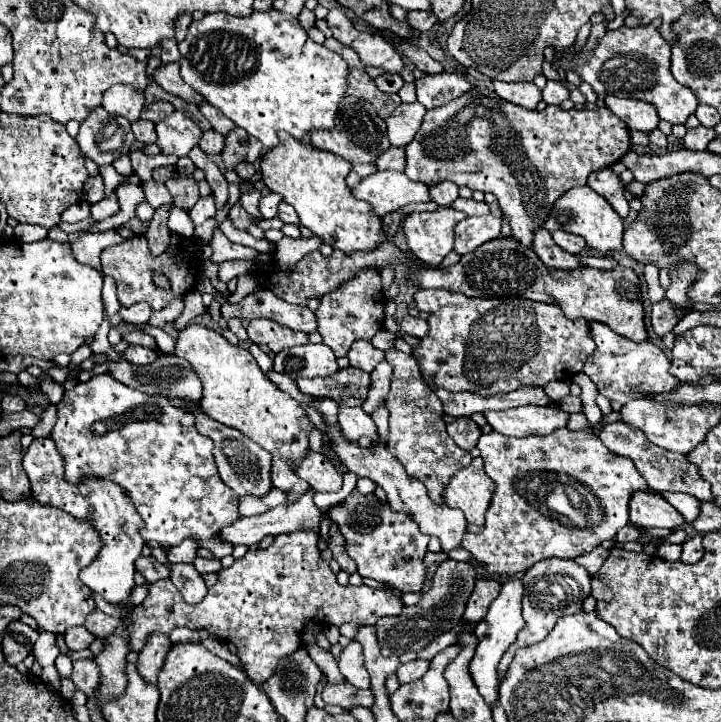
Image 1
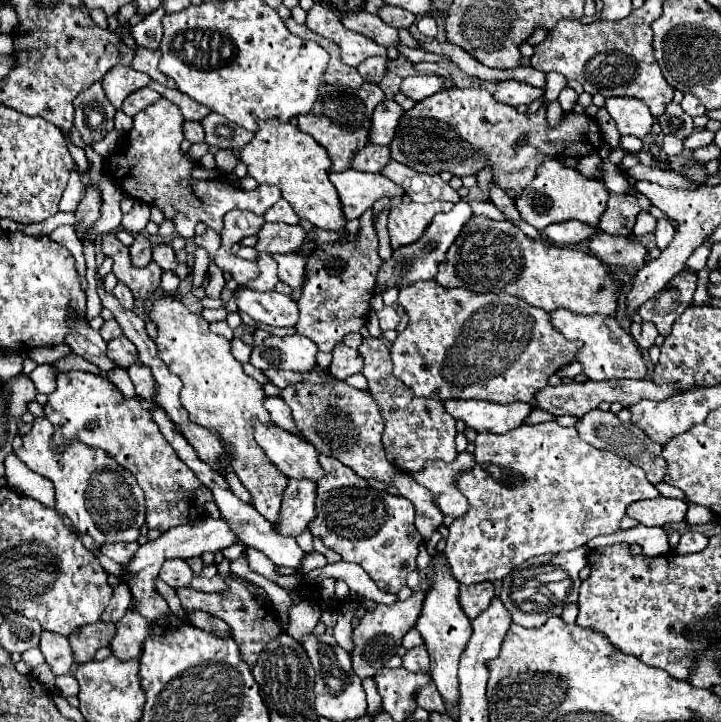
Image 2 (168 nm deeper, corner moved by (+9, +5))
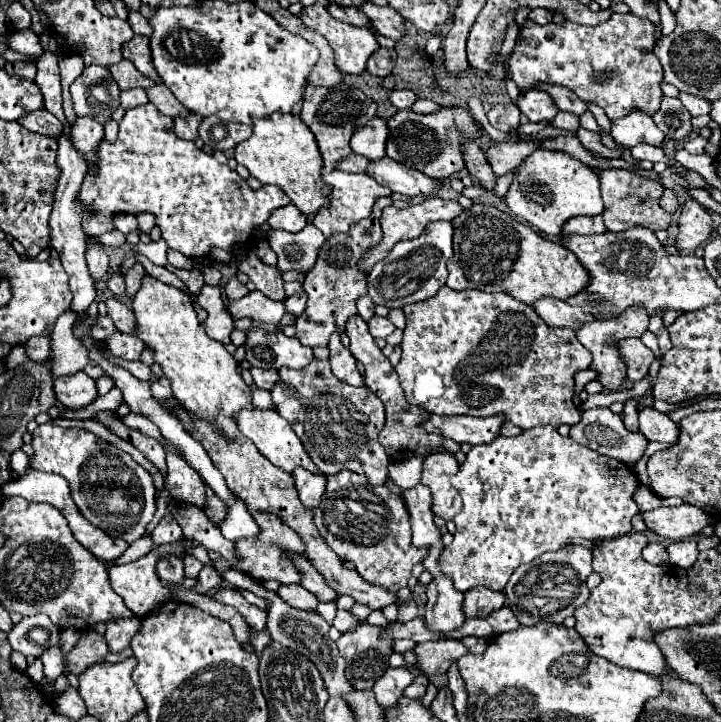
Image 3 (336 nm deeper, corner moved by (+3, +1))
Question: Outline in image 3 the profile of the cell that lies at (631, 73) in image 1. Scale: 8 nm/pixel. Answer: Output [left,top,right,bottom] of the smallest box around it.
[504,14,664,120]

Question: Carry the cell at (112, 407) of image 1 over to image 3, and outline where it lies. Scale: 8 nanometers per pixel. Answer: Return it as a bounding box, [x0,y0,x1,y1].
[54,372,96,408]

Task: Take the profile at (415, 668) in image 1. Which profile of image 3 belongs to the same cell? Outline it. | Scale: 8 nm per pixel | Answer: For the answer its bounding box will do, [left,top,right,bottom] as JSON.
[414,640,468,676]

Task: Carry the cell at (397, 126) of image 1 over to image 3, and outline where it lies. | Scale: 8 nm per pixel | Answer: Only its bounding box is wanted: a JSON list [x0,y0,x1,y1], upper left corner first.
[352,118,388,160]

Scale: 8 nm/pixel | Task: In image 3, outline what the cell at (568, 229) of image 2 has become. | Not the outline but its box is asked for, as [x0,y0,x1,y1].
[562,216,606,234]

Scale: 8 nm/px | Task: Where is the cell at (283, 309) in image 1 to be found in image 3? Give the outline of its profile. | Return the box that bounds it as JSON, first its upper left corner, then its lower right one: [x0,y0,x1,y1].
[224,290,286,324]

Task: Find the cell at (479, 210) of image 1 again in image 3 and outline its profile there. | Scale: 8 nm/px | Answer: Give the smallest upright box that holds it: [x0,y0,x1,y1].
[366,156,442,198]

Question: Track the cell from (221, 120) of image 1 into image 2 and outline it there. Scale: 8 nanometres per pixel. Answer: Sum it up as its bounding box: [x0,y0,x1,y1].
[148,82,210,122]

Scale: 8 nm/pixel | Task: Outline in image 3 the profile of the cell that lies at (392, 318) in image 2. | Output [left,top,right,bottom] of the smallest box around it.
[368,316,394,338]

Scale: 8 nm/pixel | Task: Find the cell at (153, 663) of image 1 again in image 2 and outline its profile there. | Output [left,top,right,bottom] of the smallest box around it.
[112,610,150,660]

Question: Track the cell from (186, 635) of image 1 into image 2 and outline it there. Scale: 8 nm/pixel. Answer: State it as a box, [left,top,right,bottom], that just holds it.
[122,516,238,622]

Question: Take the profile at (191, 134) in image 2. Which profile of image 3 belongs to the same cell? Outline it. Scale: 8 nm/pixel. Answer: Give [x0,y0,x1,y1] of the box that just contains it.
[174,114,202,140]

